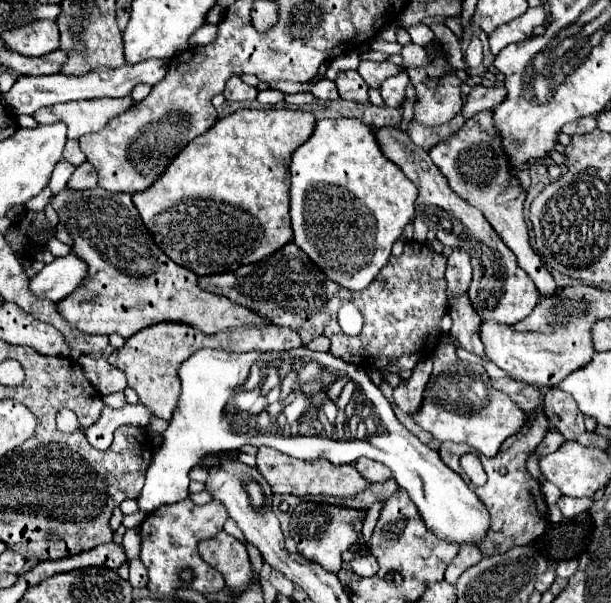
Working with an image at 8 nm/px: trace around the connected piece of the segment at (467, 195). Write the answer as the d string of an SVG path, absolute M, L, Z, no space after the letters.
M486 110L476 114L472 120L466 120L464 128L448 136L448 140L432 146L428 154L442 176L448 180L450 188L484 214L504 244L516 254L520 268L524 268L526 274L534 280L540 294L554 294L558 286L554 284L550 272L542 266L540 256L528 244L528 230L522 216L526 192L522 192L516 178L508 178L508 158L504 158L504 152L500 150L500 138L496 138L496 128L492 126L492 114Z

